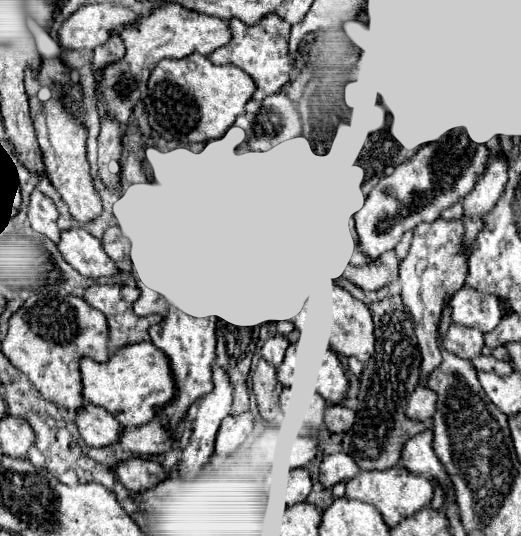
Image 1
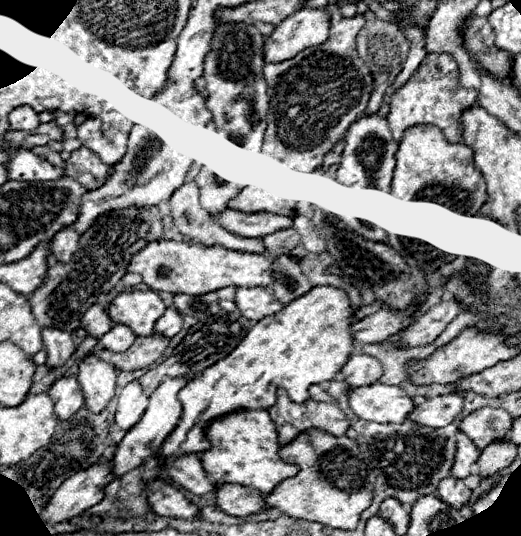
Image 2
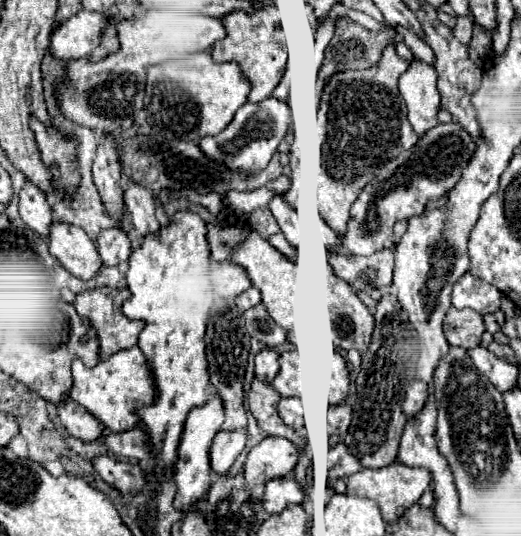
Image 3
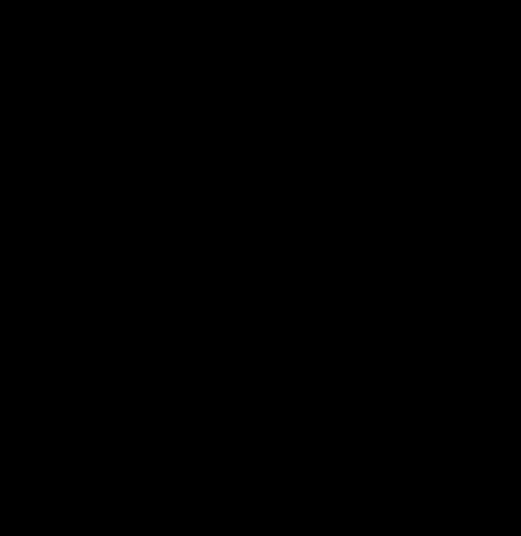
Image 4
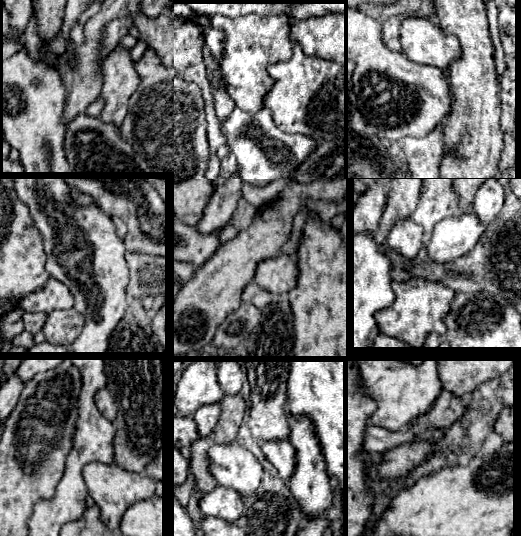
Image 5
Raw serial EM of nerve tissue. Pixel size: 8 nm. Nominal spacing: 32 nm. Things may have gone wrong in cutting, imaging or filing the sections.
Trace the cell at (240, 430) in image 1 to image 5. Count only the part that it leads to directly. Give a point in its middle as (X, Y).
(281, 452)

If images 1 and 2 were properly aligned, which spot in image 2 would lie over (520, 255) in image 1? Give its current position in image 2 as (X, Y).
(123, 56)

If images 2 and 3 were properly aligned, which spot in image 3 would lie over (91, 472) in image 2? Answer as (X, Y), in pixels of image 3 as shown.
(201, 519)

